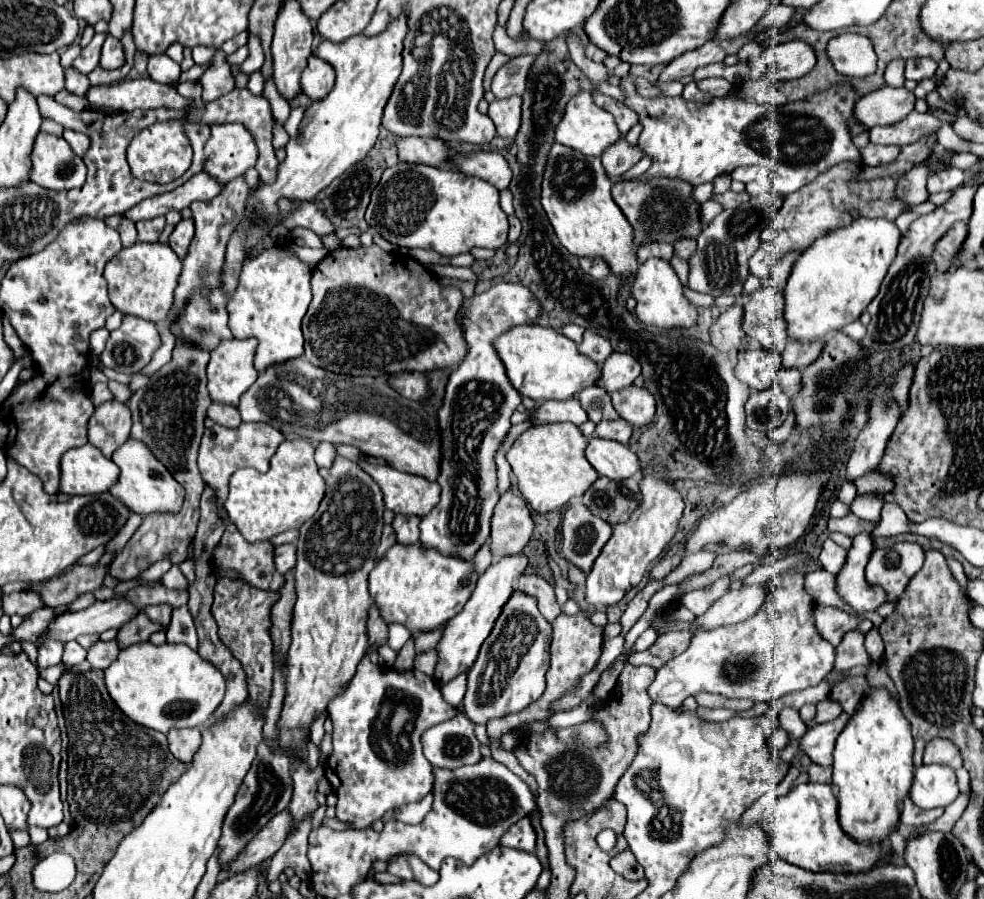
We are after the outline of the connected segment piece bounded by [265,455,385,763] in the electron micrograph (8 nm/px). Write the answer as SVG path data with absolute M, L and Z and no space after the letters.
M337 455L333 465L327 469L327 467L321 467L319 469L321 477L325 479L327 483L327 491L325 491L325 497L321 501L321 507L317 509L317 513L313 515L313 519L309 519L299 531L299 541L297 541L297 565L295 565L295 591L297 591L297 601L295 601L295 609L293 609L293 623L291 623L291 647L287 651L287 677L285 677L285 699L283 699L283 707L281 707L281 715L279 715L279 721L277 721L277 737L275 739L265 739L265 745L271 749L271 751L285 751L285 755L289 755L289 759L293 761L305 761L307 757L307 743L309 743L309 733L311 733L311 723L321 717L321 715L327 715L327 707L331 703L333 697L341 695L345 691L345 687L349 685L349 679L353 679L355 675L355 667L357 663L363 659L365 651L367 651L367 631L365 631L365 621L367 621L367 611L369 607L373 605L373 599L369 595L369 589L367 589L367 577L369 577L369 571L375 567L375 549L379 545L379 539L381 539L381 529L383 529L383 511L385 511L385 505L383 505L383 495L381 495L381 489L379 485L365 473L361 471L361 467L357 467L357 463Z

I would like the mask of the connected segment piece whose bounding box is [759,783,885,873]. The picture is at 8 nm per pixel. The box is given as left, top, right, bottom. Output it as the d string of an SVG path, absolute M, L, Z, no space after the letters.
M799 783L787 795L775 799L763 813L759 825L769 835L777 855L801 869L809 871L835 871L835 873L859 873L881 863L885 853L881 845L853 843L839 827L837 799L831 785L823 783Z

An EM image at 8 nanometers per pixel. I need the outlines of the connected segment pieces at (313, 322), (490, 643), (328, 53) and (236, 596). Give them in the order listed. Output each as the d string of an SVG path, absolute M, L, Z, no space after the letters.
M377 245L371 247L339 247L319 261L311 277L313 301L303 319L305 359L321 369L345 375L387 375L395 371L435 371L451 367L455 369L467 355L463 331L455 321L461 307L463 293L459 287L441 285L427 267L419 265L409 255L399 251L383 251Z
M513 591L505 603L493 631L483 641L477 661L467 673L467 691L463 697L463 713L475 725L487 725L491 719L523 711L545 691L545 673L549 669L551 623L537 609L531 595Z
M401 13L381 35L357 35L341 43L323 41L317 47L317 55L335 69L335 87L331 93L315 101L299 125L299 135L295 141L285 145L287 157L279 165L277 181L273 185L259 185L257 191L247 199L247 213L271 215L277 221L277 199L305 199L313 201L321 189L325 189L333 179L343 175L343 171L361 161L369 149L375 145L381 125L381 111L393 93L393 87L401 75L401 51L407 35L407 19Z
M227 579L225 583L217 581L213 597L215 597L215 601L213 601L211 613L219 625L219 637L231 649L233 657L241 661L241 665L247 673L249 699L261 703L261 711L265 711L267 699L271 695L271 675L273 675L271 609L273 609L273 603L279 599L279 595L273 591L259 591L249 585Z

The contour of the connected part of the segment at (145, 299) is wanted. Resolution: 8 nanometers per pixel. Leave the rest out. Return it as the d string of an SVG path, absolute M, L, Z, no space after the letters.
M137 241L131 247L123 247L105 265L103 277L109 283L109 299L117 311L121 311L123 315L135 315L159 323L167 319L167 313L173 305L173 291L177 287L179 273L181 261L169 245Z

